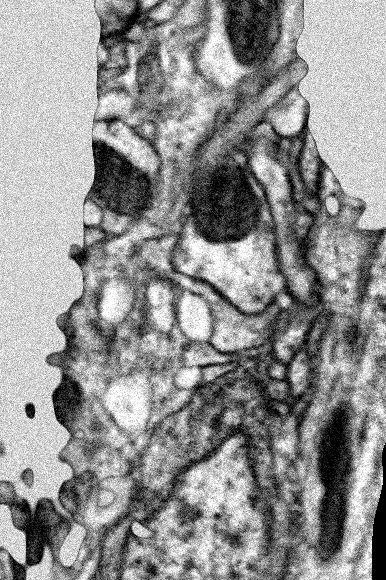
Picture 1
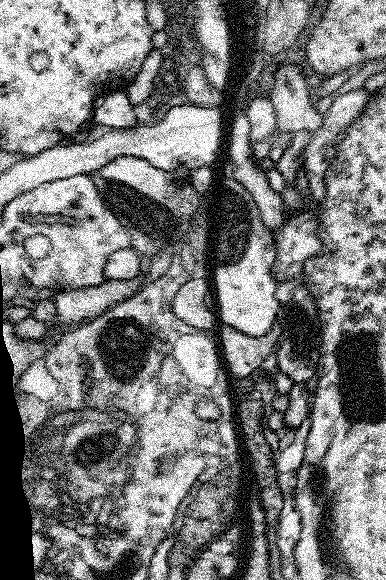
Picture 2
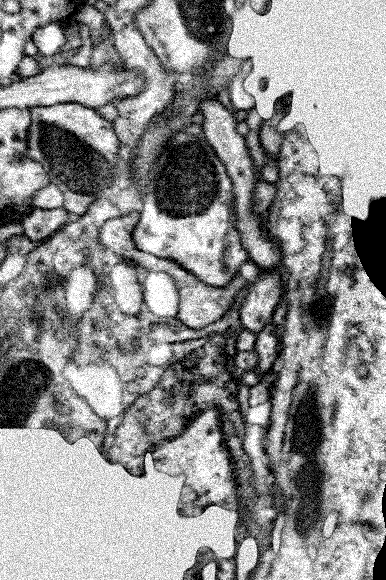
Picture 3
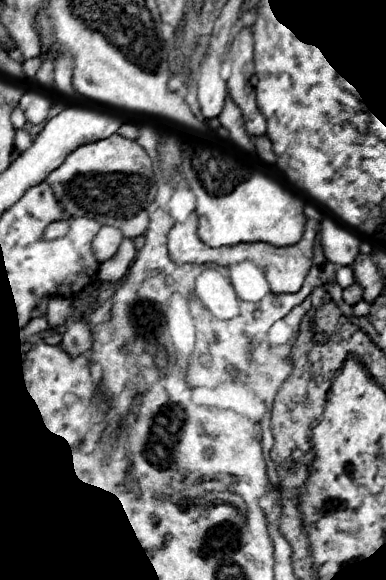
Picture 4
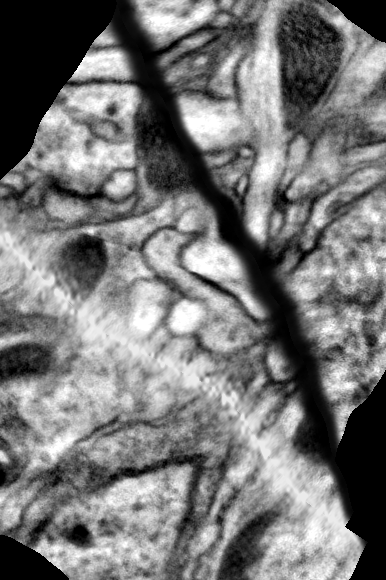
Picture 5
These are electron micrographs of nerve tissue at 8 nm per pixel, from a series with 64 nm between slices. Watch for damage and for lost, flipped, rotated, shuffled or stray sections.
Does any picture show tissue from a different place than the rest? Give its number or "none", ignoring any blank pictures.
none

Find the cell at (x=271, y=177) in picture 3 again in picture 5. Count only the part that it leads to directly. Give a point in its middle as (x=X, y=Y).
(x=292, y=256)

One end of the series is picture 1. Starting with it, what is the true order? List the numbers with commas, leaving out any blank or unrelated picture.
1, 3, 4, 5, 2

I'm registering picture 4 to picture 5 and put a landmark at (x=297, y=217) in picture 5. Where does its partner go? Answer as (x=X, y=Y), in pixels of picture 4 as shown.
(x=232, y=117)

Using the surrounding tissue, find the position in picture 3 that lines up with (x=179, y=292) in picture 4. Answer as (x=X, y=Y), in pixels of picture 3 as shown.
(x=90, y=274)

